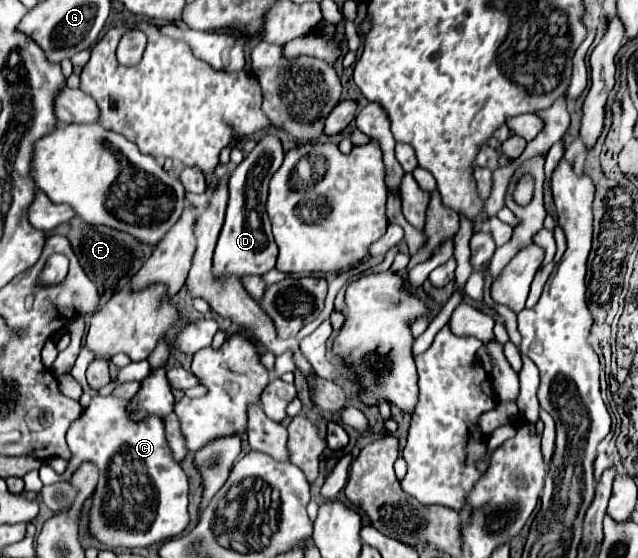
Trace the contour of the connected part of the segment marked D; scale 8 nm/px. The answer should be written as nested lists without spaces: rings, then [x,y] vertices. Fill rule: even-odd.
[[[264,134],[256,148],[244,156],[244,160],[230,174],[230,200],[226,210],[226,222],[222,226],[220,238],[216,242],[212,272],[216,278],[236,276],[244,278],[246,274],[264,274],[276,264],[276,242],[272,236],[272,226],[266,214],[266,198],[268,198],[268,182],[272,174],[280,168],[284,158],[282,142],[274,134]]]

